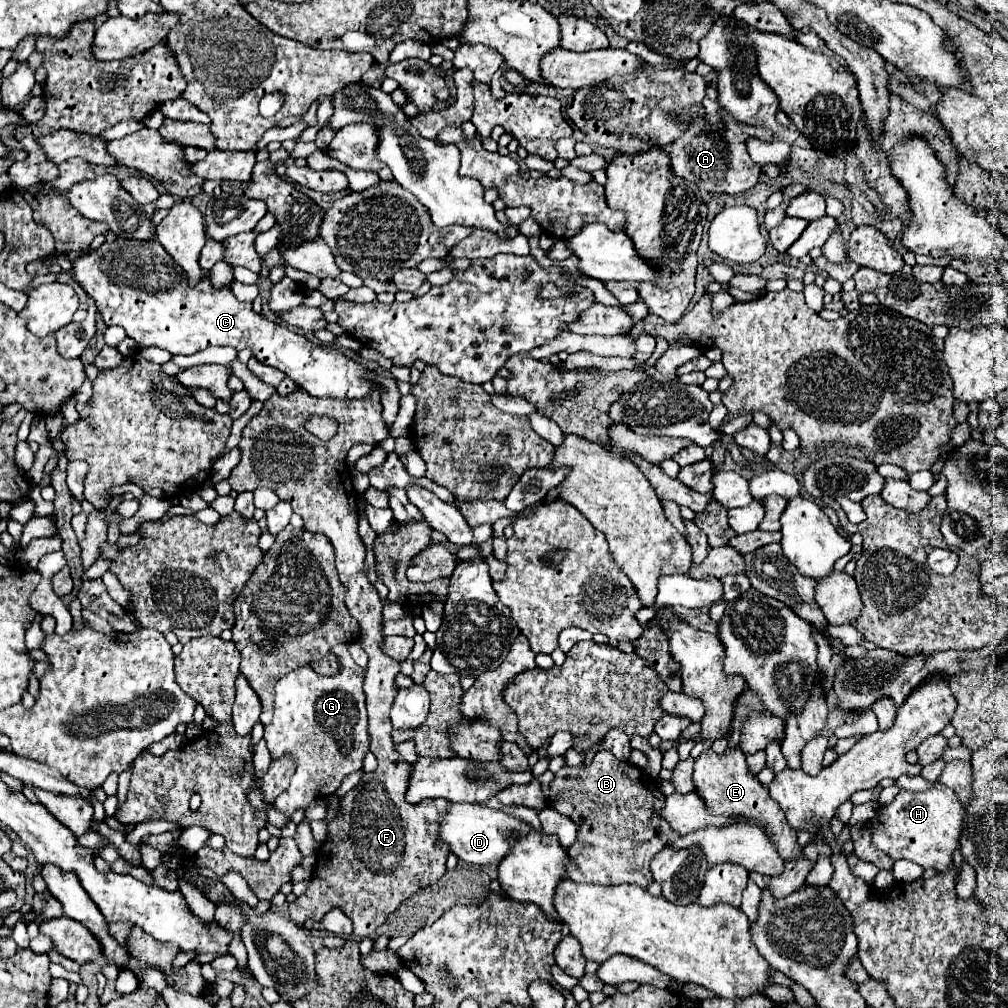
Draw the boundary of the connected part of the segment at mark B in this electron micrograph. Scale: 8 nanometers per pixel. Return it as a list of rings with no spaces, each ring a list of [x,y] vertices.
[[[599,751],[591,765],[583,767],[563,767],[555,773],[551,783],[551,807],[565,817],[573,819],[579,827],[577,841],[567,849],[571,863],[567,869],[569,879],[575,883],[593,883],[593,885],[623,885],[635,883],[639,887],[649,887],[653,883],[649,861],[655,853],[659,853],[669,841],[667,837],[673,833],[671,825],[659,815],[665,807],[665,797],[657,785],[649,781],[643,769],[619,761],[611,751]]]

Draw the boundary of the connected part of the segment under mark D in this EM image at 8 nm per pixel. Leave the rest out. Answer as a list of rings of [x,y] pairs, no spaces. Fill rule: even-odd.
[[[457,803],[451,805],[449,813],[441,821],[441,839],[449,843],[451,851],[467,861],[469,865],[487,865],[487,863],[499,863],[503,861],[513,845],[517,843],[517,837],[529,833],[531,825],[511,813],[503,813],[497,809],[489,809],[487,805],[469,805],[469,803]]]

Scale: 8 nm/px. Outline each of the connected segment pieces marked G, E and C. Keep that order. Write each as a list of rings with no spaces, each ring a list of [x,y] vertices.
[[[345,643],[335,645],[331,651],[339,657],[343,665],[343,671],[339,675],[321,677],[307,665],[307,667],[301,667],[301,671],[291,671],[291,675],[287,673],[275,685],[275,717],[271,725],[265,727],[263,739],[267,741],[267,749],[273,761],[281,759],[283,755],[289,755],[289,747],[291,747],[291,757],[297,767],[297,773],[293,775],[289,789],[281,793],[273,803],[275,809],[285,815],[291,815],[293,811],[299,811],[299,809],[307,809],[309,803],[313,803],[315,799],[333,795],[347,775],[363,767],[363,757],[369,751],[371,739],[367,731],[367,709],[365,709],[365,693],[363,693],[365,671],[351,659]]]
[[[729,747],[723,755],[711,749],[703,751],[695,761],[693,781],[701,797],[705,797],[705,803],[709,805],[709,809],[713,809],[713,813],[721,813],[729,817],[739,815],[747,821],[755,821],[759,827],[769,825],[773,831],[771,841],[777,845],[777,851],[785,861],[801,855],[801,847],[797,845],[797,831],[789,827],[789,823],[785,821],[785,815],[781,813],[781,807],[771,799],[769,789],[757,779],[757,775],[749,771],[749,765],[745,761],[745,753],[741,751],[741,747]]]
[[[119,237],[115,243],[103,243],[97,251],[89,255],[79,255],[73,261],[73,277],[81,283],[81,287],[95,299],[97,309],[103,315],[105,325],[119,325],[127,331],[131,339],[135,339],[141,347],[145,345],[157,345],[161,349],[167,349],[169,353],[181,353],[181,355],[193,355],[197,351],[203,351],[213,345],[231,345],[237,351],[251,349],[253,357],[265,365],[271,365],[279,371],[283,371],[287,377],[295,381],[297,387],[305,389],[313,397],[333,397],[333,399],[363,399],[371,391],[381,391],[379,383],[369,379],[367,375],[371,369],[361,365],[359,361],[345,357],[333,347],[327,347],[323,343],[309,341],[305,335],[295,333],[283,325],[277,325],[269,321],[267,317],[253,311],[251,303],[239,301],[231,287],[225,285],[221,289],[215,289],[211,285],[211,277],[203,275],[197,287],[189,287],[187,273],[173,261],[173,257],[165,251],[157,239],[151,241],[135,241],[135,239],[123,239]]]

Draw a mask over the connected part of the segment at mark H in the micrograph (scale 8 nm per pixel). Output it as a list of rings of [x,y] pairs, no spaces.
[[[935,781],[929,789],[917,793],[901,789],[887,807],[879,807],[875,819],[869,821],[869,829],[873,831],[873,845],[895,861],[907,859],[923,869],[931,867],[939,873],[947,873],[953,865],[953,853],[959,849],[965,815],[967,811],[959,797],[949,787]]]

